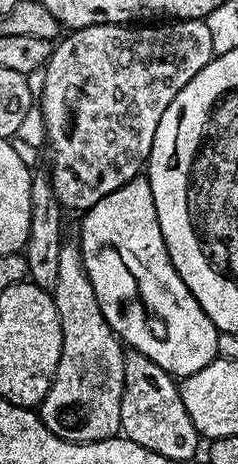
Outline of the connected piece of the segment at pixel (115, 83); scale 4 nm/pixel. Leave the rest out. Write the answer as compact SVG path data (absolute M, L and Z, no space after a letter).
M172 19L167 23L156 24L129 23L127 25L82 27L71 30L55 42L53 51L48 56L48 64L42 70L44 86L41 89L39 86L38 89L38 113L40 109L40 117L44 120L44 133L48 136L48 161L52 164L50 176L54 195L60 200L60 204L65 210L87 211L90 207L94 207L94 203L98 203L98 199L106 199L106 195L110 195L110 191L118 191L118 187L130 183L130 179L139 177L145 172L148 156L154 147L154 131L158 131L158 123L162 119L162 115L166 115L166 107L170 107L174 95L178 95L178 91L182 91L182 87L186 87L186 83L190 83L190 79L194 79L194 75L198 75L198 71L202 71L202 67L206 67L206 63L211 61L213 56L210 27L207 20L204 19L195 21Z

